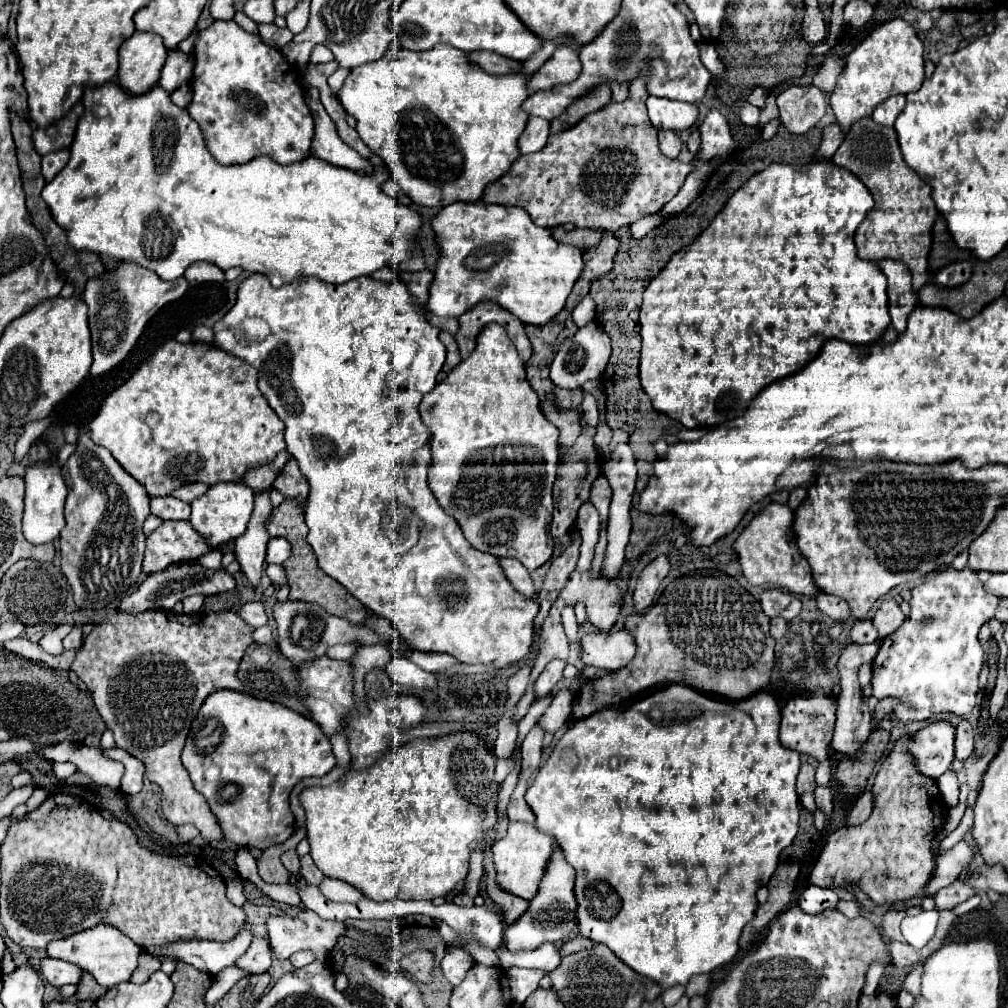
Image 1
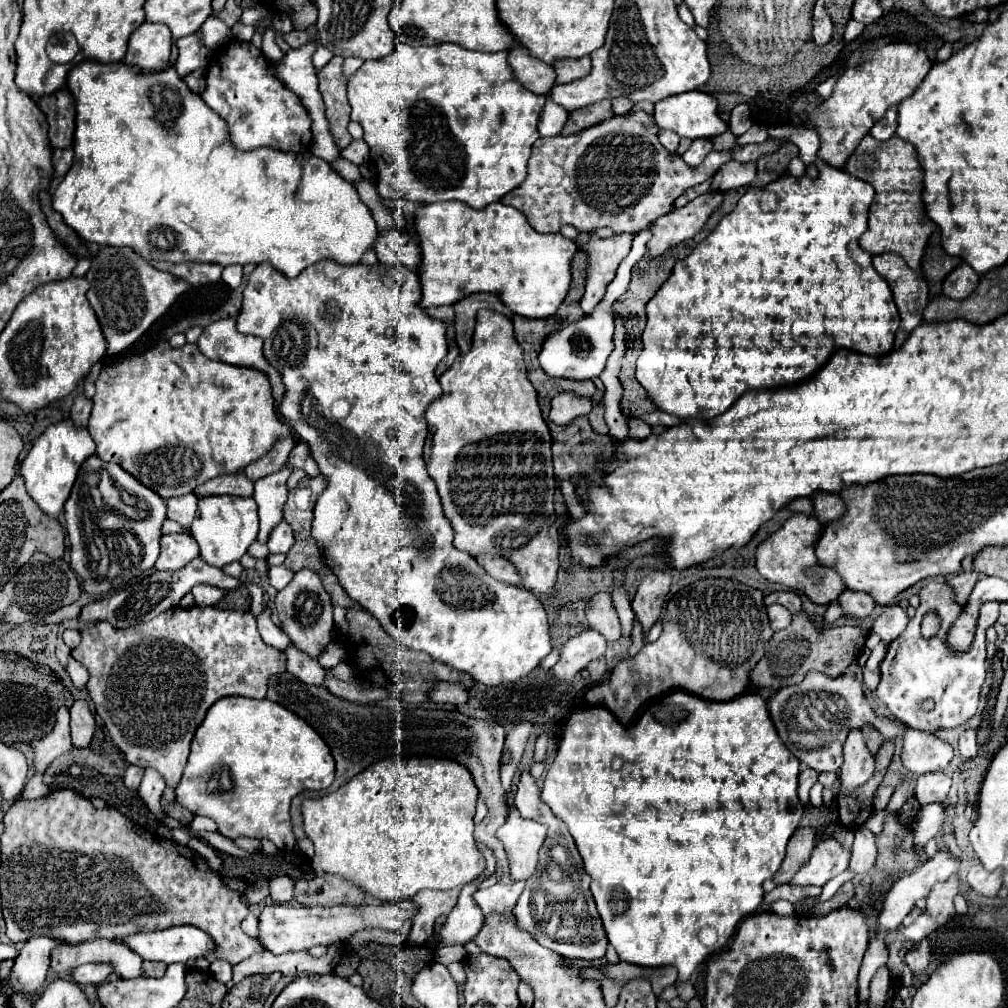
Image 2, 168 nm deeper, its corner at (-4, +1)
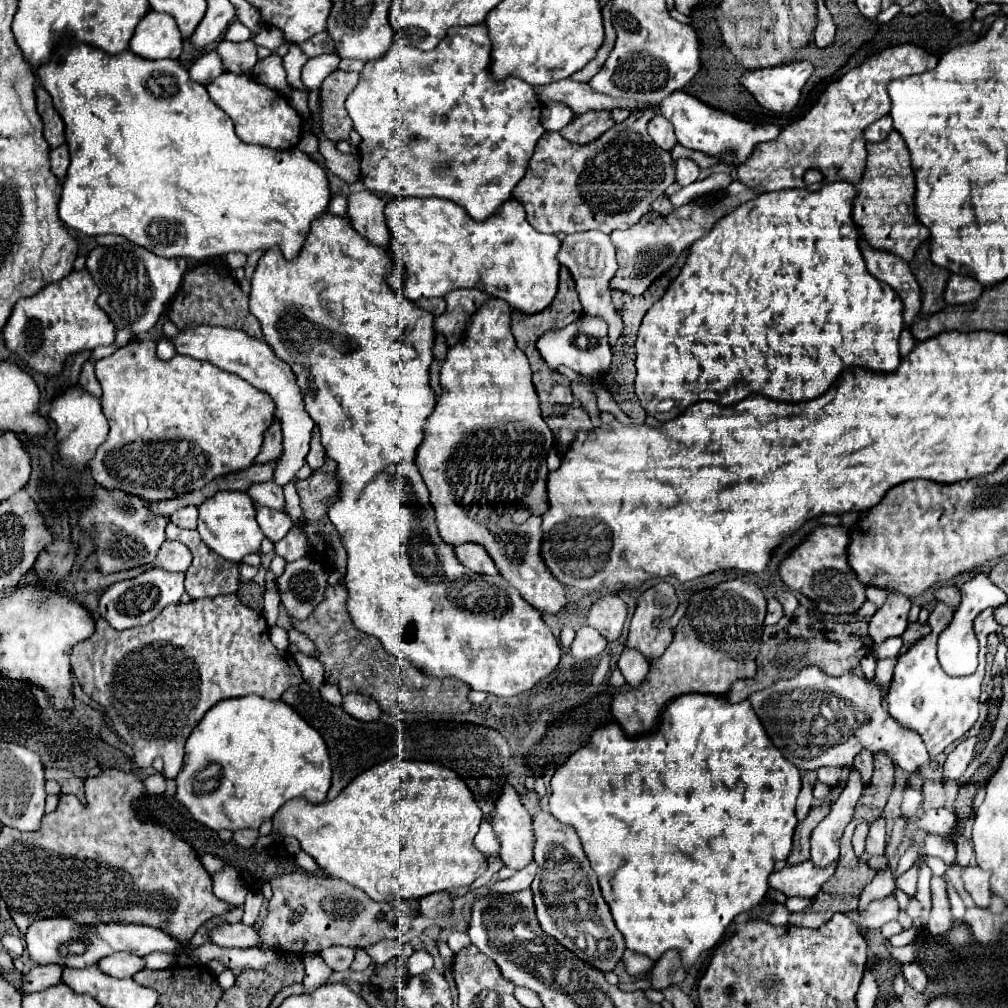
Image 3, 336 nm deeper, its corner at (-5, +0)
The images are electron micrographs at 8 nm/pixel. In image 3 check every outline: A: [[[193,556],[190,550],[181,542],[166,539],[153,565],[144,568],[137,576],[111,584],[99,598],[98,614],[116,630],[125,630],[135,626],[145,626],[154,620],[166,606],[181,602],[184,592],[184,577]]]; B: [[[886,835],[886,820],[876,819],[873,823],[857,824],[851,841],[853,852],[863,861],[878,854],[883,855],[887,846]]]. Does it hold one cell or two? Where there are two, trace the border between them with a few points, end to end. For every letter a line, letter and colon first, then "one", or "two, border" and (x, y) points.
A: two, border (152, 566), (168, 571), (184, 573)
B: two, border (871, 823), (865, 840), (865, 849), (861, 856)

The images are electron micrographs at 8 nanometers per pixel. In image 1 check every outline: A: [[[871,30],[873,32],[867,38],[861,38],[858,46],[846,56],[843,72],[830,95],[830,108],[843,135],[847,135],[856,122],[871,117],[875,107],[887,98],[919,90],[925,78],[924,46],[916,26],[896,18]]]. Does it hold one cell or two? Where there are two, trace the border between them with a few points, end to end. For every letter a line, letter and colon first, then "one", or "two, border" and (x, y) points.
A: one

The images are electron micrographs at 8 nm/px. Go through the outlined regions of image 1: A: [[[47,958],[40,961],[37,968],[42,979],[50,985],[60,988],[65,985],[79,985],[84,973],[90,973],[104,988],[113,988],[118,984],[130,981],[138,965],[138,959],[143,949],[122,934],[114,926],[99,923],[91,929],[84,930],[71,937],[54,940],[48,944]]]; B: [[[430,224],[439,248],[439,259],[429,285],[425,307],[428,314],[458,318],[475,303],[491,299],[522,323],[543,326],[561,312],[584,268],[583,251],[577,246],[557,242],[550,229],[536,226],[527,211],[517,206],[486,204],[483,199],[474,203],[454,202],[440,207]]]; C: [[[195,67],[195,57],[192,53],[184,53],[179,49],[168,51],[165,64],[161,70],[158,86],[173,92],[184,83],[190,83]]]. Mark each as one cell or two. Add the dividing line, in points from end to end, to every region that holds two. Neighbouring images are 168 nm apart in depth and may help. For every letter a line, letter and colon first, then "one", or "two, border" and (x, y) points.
A: two, border (48, 957), (76, 963), (84, 972)
B: one
C: one

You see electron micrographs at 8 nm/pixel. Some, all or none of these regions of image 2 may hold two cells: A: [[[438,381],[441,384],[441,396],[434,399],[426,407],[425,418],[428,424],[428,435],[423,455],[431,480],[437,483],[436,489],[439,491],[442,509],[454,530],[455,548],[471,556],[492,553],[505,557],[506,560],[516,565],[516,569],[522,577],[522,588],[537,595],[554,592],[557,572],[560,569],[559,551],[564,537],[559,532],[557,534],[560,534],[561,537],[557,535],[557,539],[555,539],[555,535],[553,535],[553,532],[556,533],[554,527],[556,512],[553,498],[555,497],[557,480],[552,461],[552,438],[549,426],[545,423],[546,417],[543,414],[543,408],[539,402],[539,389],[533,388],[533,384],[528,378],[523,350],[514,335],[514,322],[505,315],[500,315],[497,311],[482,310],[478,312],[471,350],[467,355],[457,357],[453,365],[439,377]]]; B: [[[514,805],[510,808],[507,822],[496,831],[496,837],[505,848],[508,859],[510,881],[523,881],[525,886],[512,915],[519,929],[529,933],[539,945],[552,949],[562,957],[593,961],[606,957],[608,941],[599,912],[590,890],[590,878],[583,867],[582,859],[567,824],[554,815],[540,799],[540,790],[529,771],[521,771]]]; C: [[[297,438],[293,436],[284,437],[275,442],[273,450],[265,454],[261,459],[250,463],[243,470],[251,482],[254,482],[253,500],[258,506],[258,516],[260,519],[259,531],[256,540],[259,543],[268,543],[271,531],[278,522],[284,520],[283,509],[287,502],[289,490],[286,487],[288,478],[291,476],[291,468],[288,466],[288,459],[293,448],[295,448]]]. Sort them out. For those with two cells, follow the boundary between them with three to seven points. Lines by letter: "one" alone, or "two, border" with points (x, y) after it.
A: one
B: two, border (513, 807), (523, 817), (547, 827), (537, 853), (536, 868), (526, 882)
C: two, border (286, 465), (267, 476), (260, 477), (254, 482)

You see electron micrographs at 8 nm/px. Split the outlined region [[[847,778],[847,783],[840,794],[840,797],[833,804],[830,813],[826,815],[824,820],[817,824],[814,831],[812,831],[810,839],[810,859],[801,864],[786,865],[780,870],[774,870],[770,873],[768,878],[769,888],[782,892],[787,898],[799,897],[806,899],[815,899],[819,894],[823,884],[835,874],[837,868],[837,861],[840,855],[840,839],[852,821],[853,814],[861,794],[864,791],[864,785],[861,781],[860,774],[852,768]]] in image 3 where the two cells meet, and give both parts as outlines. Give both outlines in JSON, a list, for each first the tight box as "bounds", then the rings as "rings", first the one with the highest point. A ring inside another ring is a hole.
[{"bounds":[810,768,864,868],"rings":[[[852,768],[840,797],[833,804],[830,813],[817,824],[810,839],[810,859],[817,868],[825,868],[837,863],[840,855],[840,839],[852,821],[853,814],[864,785],[860,774]]]},{"bounds":[769,860,837,899],"rings":[[[811,860],[801,864],[786,865],[770,873],[769,888],[782,892],[787,898],[815,899],[823,884],[835,874],[836,868],[837,863],[825,868],[817,868]]]}]

